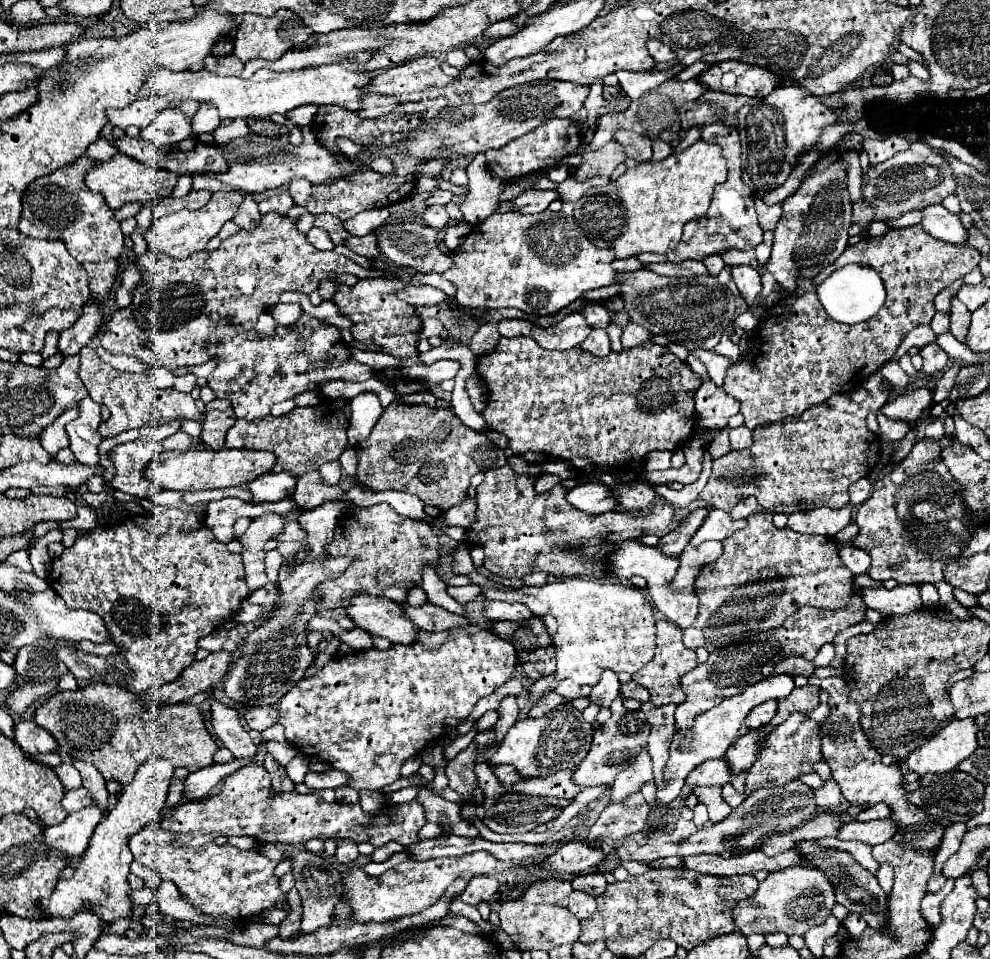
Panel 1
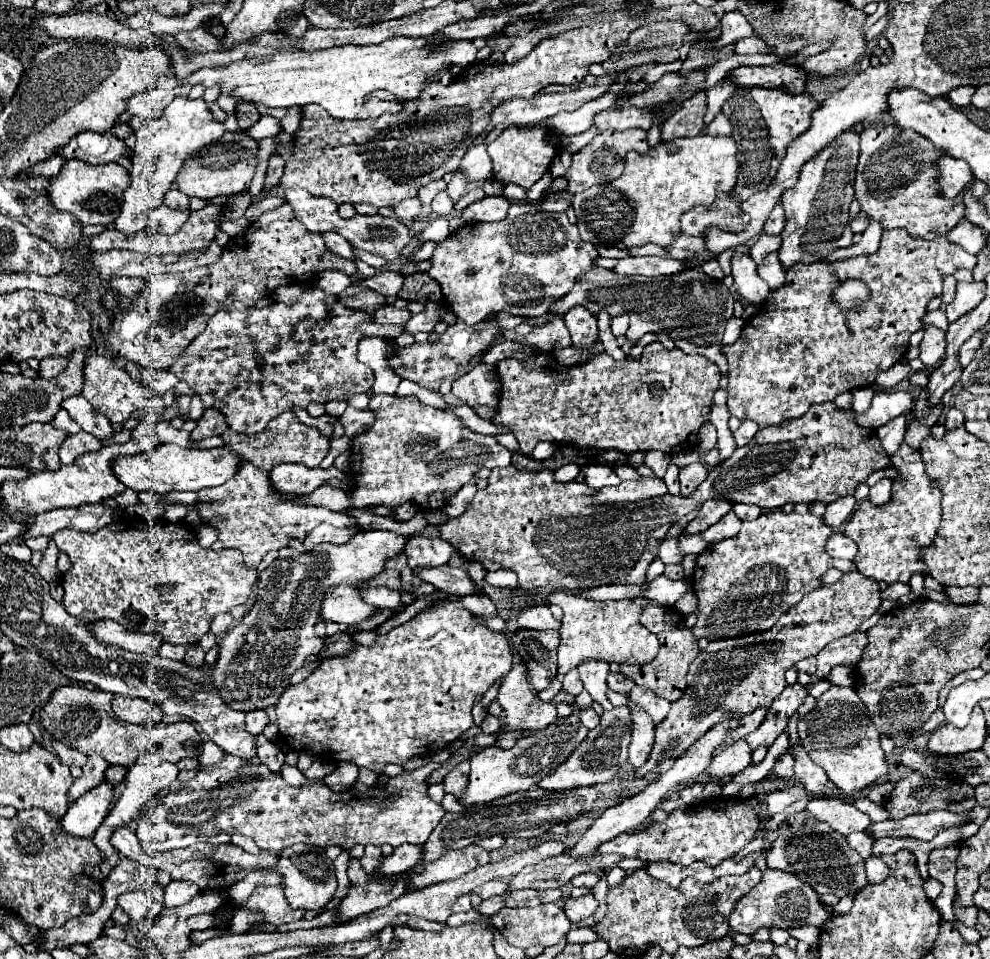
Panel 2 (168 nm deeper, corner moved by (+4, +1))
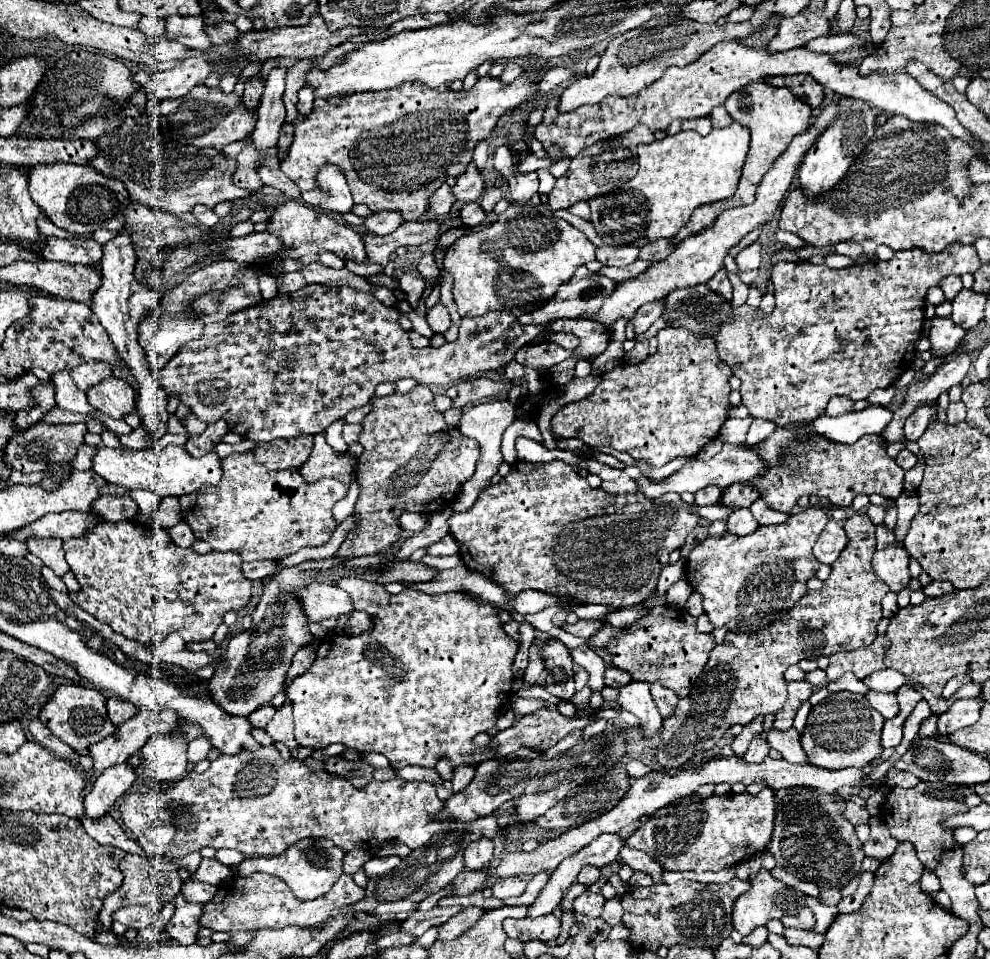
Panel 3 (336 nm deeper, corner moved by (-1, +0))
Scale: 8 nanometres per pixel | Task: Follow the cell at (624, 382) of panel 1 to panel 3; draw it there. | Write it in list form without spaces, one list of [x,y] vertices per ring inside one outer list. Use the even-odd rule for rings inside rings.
[[[665,328],[659,332],[657,354],[639,364],[619,364],[604,373],[591,396],[567,404],[553,416],[551,428],[557,438],[579,438],[587,446],[611,446],[627,452],[633,460],[645,460],[651,468],[659,468],[679,456],[695,456],[707,442],[717,438],[719,428],[727,420],[731,376],[733,372],[719,358],[711,336],[685,328]]]

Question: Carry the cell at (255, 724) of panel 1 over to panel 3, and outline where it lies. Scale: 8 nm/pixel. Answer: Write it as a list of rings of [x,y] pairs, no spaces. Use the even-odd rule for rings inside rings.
[[[263,704],[259,706],[259,710],[255,710],[255,714],[249,716],[249,722],[255,726],[255,728],[265,728],[267,722],[275,716],[275,706],[273,704]]]

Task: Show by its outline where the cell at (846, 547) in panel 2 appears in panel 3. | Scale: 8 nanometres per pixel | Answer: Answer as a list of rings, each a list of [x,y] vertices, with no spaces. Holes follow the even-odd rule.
[[[829,520],[825,530],[821,532],[821,536],[817,538],[817,542],[813,546],[813,556],[821,564],[831,564],[831,562],[835,562],[835,558],[839,558],[845,544],[847,544],[847,536],[843,534],[841,524],[835,520]]]

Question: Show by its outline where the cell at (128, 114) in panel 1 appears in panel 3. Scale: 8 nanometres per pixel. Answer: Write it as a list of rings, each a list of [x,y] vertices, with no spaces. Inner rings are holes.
[[[187,58],[167,72],[151,74],[145,92],[155,94],[161,100],[179,98],[185,96],[191,88],[203,84],[211,70],[213,66],[207,58]]]

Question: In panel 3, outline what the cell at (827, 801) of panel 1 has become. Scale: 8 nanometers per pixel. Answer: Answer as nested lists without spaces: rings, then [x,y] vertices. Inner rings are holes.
[[[769,728],[767,740],[769,740],[771,748],[775,748],[787,762],[807,762],[807,756],[801,750],[803,748],[801,736],[795,728],[789,728],[789,730]]]

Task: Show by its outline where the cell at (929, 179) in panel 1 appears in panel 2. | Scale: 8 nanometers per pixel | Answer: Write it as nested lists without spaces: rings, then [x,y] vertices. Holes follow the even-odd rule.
[[[944,155],[936,161],[936,169],[938,169],[940,197],[944,197],[944,199],[954,199],[962,191],[962,187],[974,179],[966,161],[962,161],[962,159]]]

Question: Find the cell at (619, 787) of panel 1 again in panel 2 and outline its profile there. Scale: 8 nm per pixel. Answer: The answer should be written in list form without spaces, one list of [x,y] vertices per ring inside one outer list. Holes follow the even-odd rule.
[[[628,701],[628,707],[632,711],[632,743],[628,747],[628,763],[638,769],[648,761],[648,755],[652,751],[654,723],[632,701]]]

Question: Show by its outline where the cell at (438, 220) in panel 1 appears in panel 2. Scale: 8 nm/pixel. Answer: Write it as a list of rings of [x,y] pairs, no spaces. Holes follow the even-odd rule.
[[[444,191],[444,193],[438,193],[438,195],[434,197],[434,201],[432,201],[432,211],[434,211],[436,215],[446,217],[452,209],[454,209],[454,203],[450,201],[450,197],[448,197],[446,191]]]

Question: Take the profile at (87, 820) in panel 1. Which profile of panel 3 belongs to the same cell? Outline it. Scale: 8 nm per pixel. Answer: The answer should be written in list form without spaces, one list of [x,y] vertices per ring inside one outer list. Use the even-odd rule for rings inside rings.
[[[127,762],[103,770],[103,774],[95,780],[89,794],[85,796],[85,816],[101,818],[103,814],[107,814],[117,798],[121,798],[135,780],[137,772]]]

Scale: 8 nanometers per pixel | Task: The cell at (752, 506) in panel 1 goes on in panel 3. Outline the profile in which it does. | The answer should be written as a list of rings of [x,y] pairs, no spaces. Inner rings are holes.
[[[759,498],[759,502],[753,502],[753,504],[749,506],[749,510],[751,510],[751,514],[755,514],[757,522],[763,524],[763,526],[769,526],[769,524],[783,524],[783,522],[787,522],[789,516],[791,516],[791,512],[773,510],[773,508],[767,506],[767,502],[761,500],[761,498]]]

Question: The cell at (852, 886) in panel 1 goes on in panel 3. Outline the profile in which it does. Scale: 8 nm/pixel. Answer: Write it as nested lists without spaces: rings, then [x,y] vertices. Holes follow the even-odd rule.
[[[805,786],[789,788],[777,806],[775,830],[769,846],[769,852],[775,856],[777,864],[799,880],[815,882],[817,886],[843,888],[861,870],[861,862],[865,858],[855,826],[843,816],[845,802],[855,796],[857,794],[839,802],[837,794],[827,794]]]

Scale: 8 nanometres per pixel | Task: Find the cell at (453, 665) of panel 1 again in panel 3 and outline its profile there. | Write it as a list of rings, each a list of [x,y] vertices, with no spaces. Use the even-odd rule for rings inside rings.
[[[405,588],[401,594],[391,596],[391,602],[387,608],[377,610],[371,616],[371,628],[361,632],[359,636],[349,636],[349,634],[329,634],[321,646],[317,648],[317,658],[311,664],[311,668],[297,678],[293,678],[287,686],[287,698],[291,700],[293,706],[293,720],[295,720],[295,740],[301,746],[309,748],[327,748],[335,742],[345,744],[347,748],[355,748],[363,754],[367,752],[379,752],[387,756],[391,762],[393,770],[399,770],[403,766],[423,766],[423,768],[435,768],[435,764],[441,758],[447,758],[453,768],[457,766],[477,766],[485,760],[495,760],[499,758],[493,750],[481,748],[473,744],[473,738],[481,732],[487,732],[495,728],[497,716],[501,706],[505,704],[505,696],[509,698],[513,692],[513,660],[517,654],[519,644],[509,638],[503,630],[503,624],[499,620],[499,610],[487,602],[479,602],[477,598],[465,594],[465,592],[447,592],[447,594],[435,594],[429,596],[421,590],[415,588]]]

